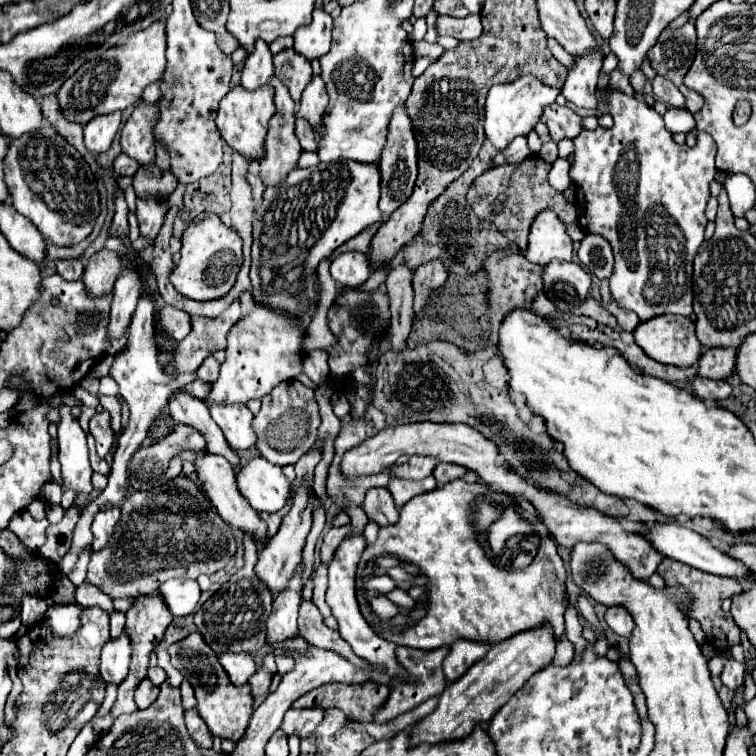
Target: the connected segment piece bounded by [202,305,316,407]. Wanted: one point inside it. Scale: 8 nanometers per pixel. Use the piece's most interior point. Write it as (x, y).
(262, 351)

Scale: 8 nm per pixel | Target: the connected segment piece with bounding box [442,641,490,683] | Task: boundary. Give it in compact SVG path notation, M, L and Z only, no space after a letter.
M456 641L450 647L450 653L446 655L446 659L442 663L446 681L452 683L458 677L462 677L466 673L466 669L470 669L470 665L478 663L486 655L488 649L490 649L490 645L478 645L472 641Z

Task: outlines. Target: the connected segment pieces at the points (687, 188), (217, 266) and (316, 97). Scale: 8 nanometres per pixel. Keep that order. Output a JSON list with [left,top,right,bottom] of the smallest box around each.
[[570,73,716,321],[170,215,242,301],[298,77,328,143]]

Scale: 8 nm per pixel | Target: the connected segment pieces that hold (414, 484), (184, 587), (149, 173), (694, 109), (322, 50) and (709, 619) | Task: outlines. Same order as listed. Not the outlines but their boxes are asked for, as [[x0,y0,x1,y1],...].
[[390,475,438,507],[158,579,200,617],[132,163,178,197],[648,21,704,113],[294,9,332,61],[658,559,742,653]]

